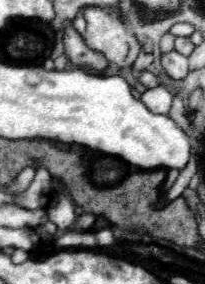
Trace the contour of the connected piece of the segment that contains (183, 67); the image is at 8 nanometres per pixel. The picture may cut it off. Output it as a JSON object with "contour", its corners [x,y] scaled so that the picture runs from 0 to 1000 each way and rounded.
{"contour":[[[834,176],[815,190],[785,190],[785,225],[795,225],[795,246],[844,275],[844,282],[893,282],[912,261],[922,261],[922,239],[912,239],[912,204],[883,197],[873,183]]]}

